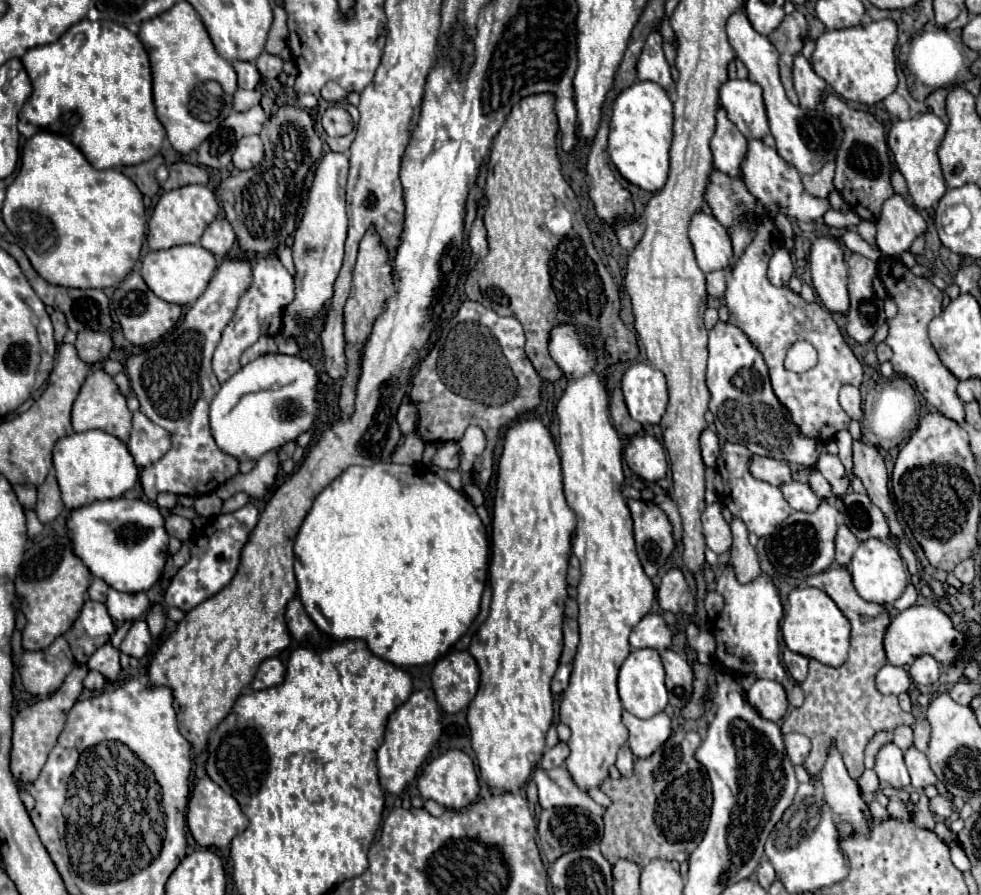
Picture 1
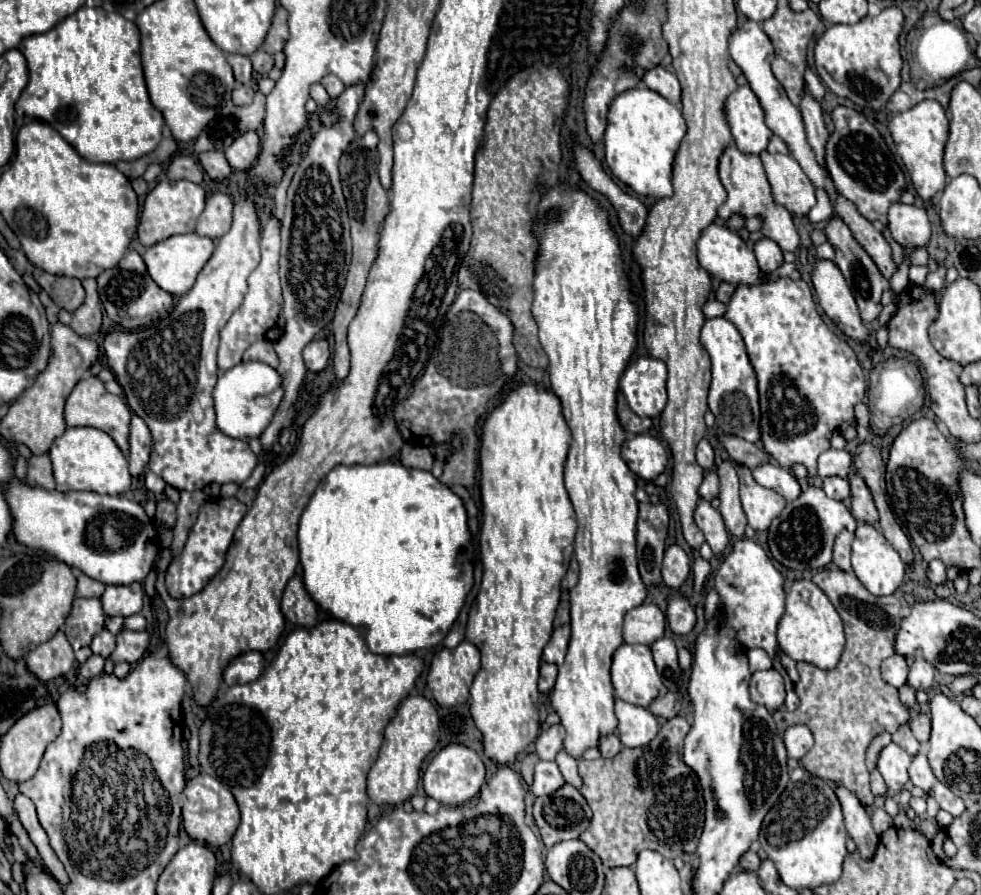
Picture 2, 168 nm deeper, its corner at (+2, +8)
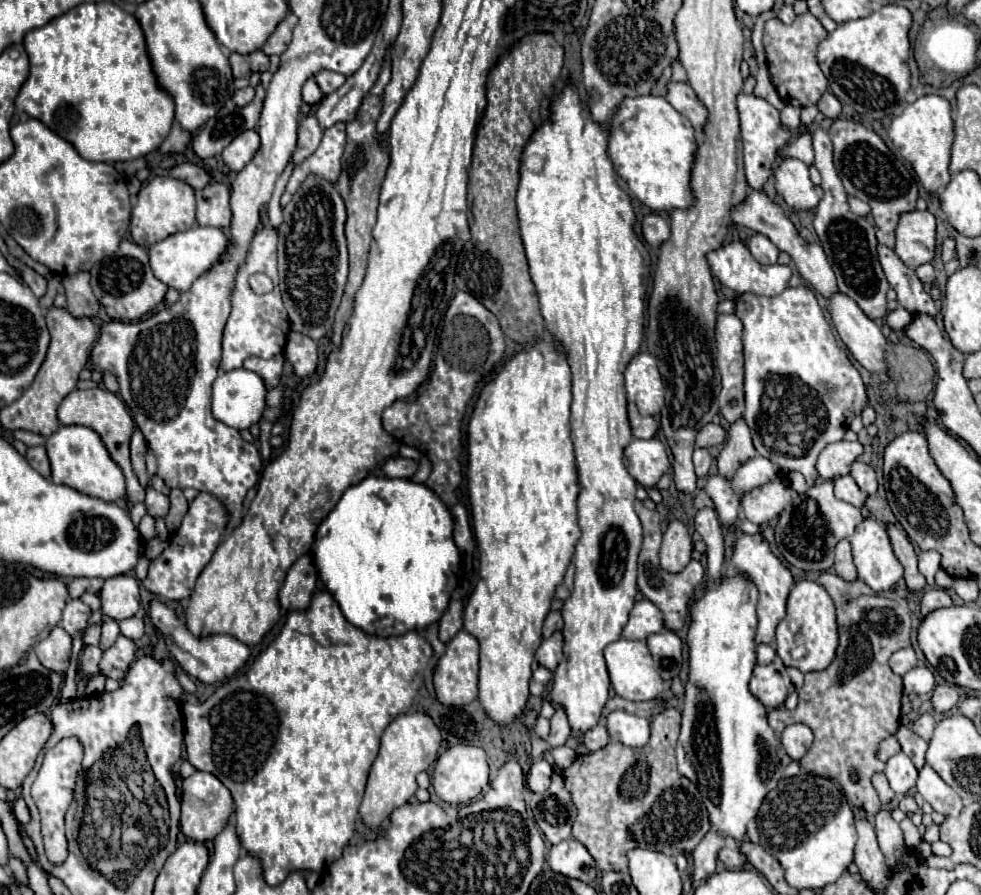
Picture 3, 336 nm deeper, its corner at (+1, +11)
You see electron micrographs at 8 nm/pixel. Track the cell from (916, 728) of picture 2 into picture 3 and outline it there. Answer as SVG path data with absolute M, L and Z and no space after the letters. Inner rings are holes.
M921 714L915 722L913 722L913 732L919 734L923 740L931 740L933 736L933 730L935 730L935 718L931 714Z

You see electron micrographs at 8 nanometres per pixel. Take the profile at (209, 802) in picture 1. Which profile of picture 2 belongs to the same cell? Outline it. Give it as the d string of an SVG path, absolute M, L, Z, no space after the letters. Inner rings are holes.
M200 773L198 777L190 779L186 785L184 795L180 797L182 803L182 823L186 833L200 843L206 843L210 847L220 847L228 843L240 823L240 809L236 805L236 799L228 787L224 787L218 779ZM206 789L206 791L202 791Z

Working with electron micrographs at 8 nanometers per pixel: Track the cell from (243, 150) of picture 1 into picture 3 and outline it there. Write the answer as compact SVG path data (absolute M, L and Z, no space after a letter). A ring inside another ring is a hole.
M247 130L247 132L239 134L223 150L221 158L233 172L241 172L251 162L251 158L255 156L257 150L259 150L259 134L257 134L257 130Z

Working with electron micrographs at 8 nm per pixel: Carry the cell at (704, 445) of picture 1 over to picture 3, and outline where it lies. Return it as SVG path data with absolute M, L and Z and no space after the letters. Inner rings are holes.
M697 448L693 454L693 464L695 464L695 474L697 478L705 478L711 468L711 456L705 448Z

